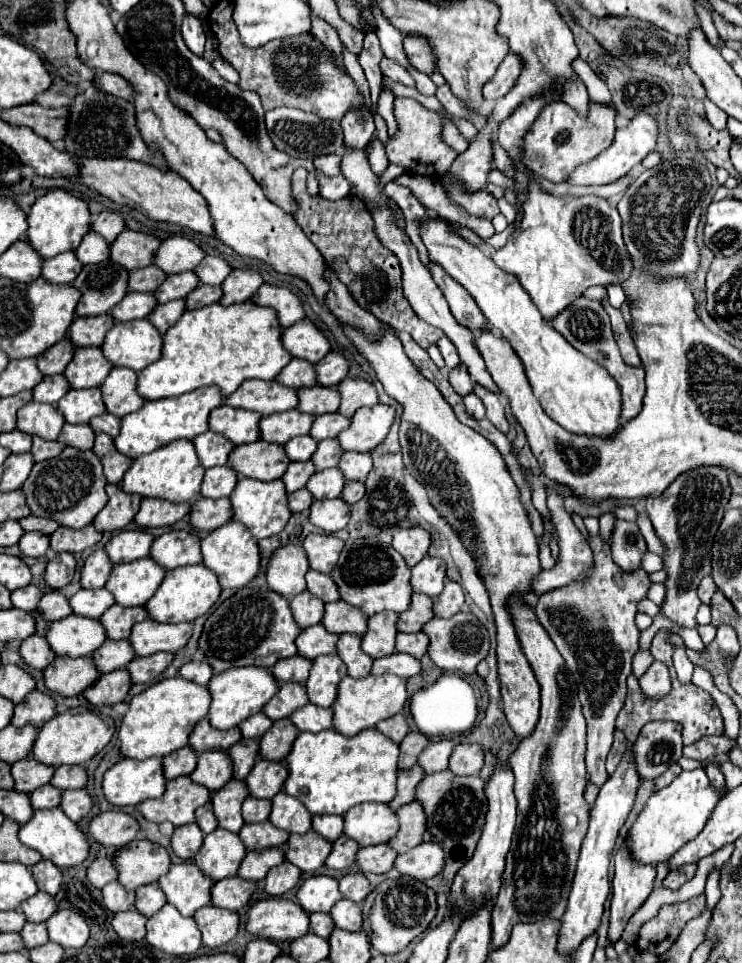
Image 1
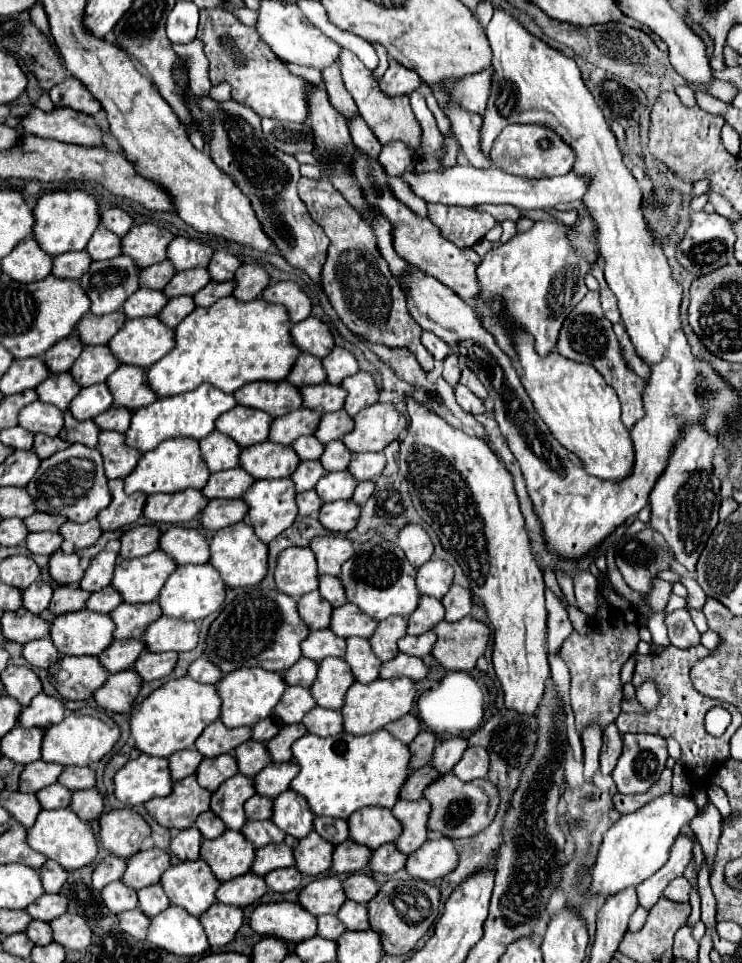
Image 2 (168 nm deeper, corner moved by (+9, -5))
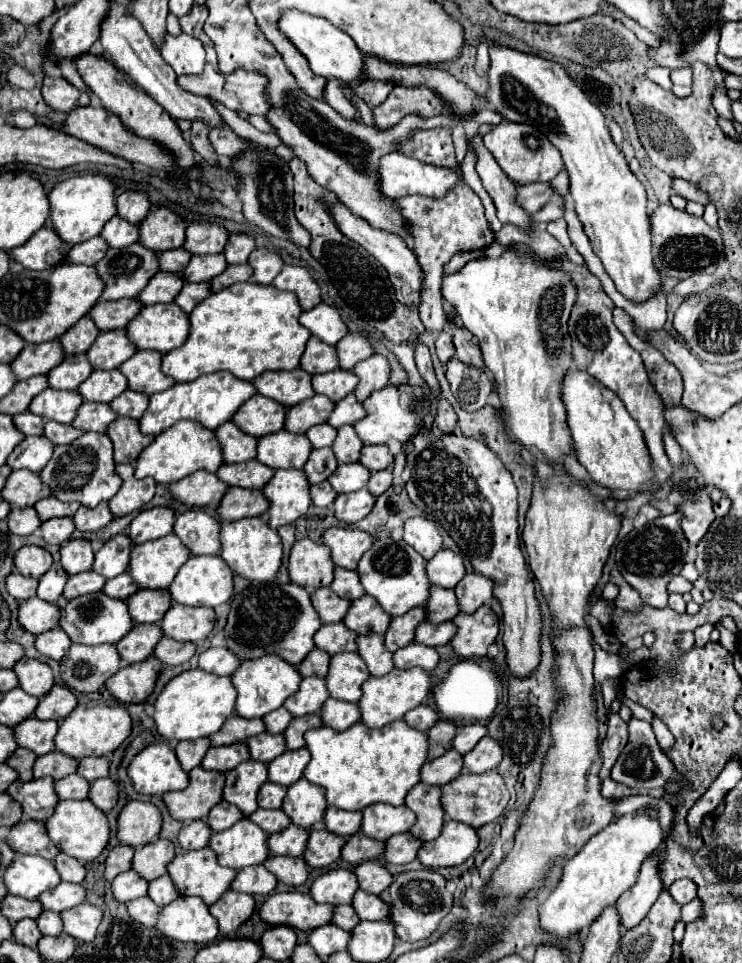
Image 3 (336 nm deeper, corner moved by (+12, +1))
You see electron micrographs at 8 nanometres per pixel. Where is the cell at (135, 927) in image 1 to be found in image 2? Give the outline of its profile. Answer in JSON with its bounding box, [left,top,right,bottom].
[119,908,151,940]

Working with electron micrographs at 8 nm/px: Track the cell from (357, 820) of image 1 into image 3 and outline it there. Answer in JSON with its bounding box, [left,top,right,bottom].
[360,804,416,840]

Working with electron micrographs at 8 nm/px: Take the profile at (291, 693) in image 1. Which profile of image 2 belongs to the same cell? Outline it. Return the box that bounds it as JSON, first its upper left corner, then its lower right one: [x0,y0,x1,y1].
[275,686,317,724]

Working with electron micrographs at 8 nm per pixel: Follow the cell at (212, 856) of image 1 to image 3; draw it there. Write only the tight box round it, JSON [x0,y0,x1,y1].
[208,818,268,870]

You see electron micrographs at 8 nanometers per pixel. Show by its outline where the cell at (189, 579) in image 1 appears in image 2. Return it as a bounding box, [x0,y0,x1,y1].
[159,564,227,620]

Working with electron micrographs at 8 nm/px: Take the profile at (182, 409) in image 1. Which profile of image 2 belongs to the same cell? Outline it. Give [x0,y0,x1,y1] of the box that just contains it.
[125,384,237,452]

